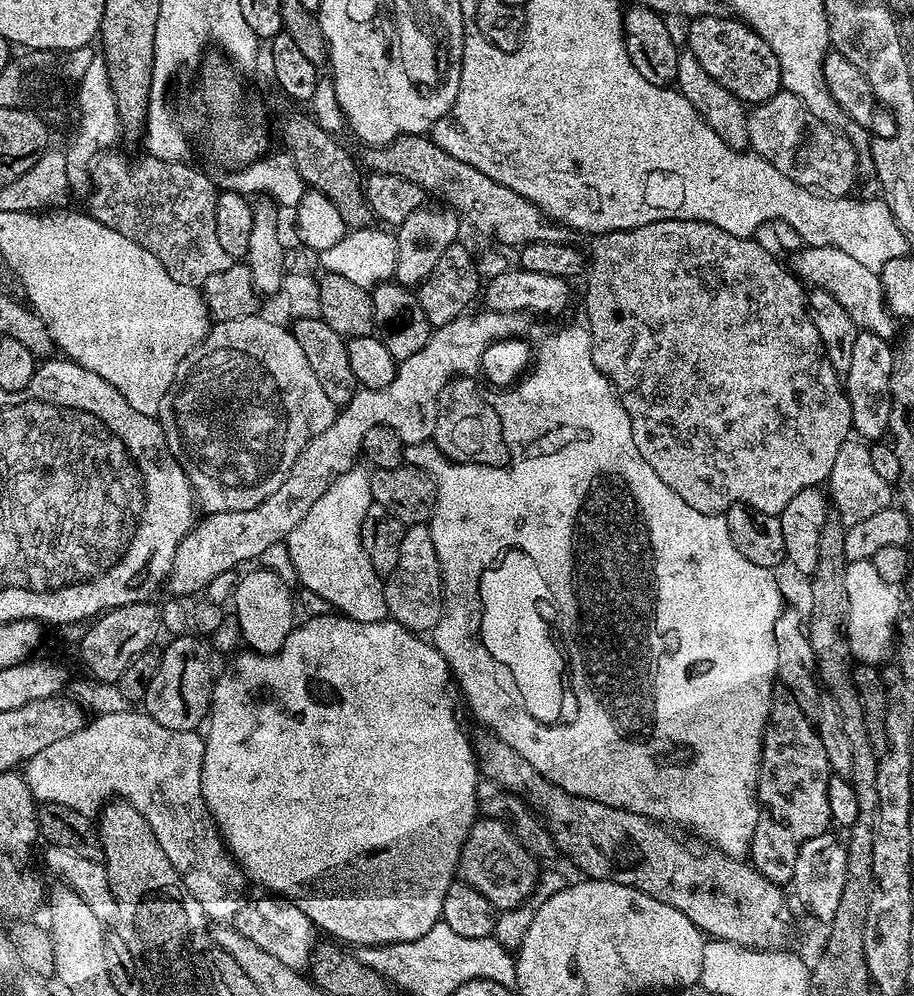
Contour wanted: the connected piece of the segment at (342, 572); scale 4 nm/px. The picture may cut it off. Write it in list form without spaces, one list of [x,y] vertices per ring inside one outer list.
[[[354,466],[349,472],[343,472],[328,487],[326,494],[310,506],[306,518],[290,530],[286,543],[262,550],[258,564],[277,572],[287,581],[293,579],[293,568],[301,586],[313,592],[318,599],[325,600],[332,607],[329,609],[348,616],[354,622],[378,622],[389,619],[389,615],[384,597],[384,580],[376,573],[374,566],[370,566],[370,558],[366,558],[366,550],[362,546],[362,518],[366,518],[366,510],[370,510],[374,501],[369,469],[360,467]]]

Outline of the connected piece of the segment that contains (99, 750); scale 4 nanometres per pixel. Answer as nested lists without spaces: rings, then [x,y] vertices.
[[[143,710],[102,713],[92,719],[89,719],[84,727],[78,729],[74,734],[70,734],[66,738],[54,742],[51,746],[46,746],[46,750],[42,750],[39,754],[34,754],[34,758],[30,758],[23,765],[22,775],[24,781],[30,786],[32,797],[34,797],[36,801],[46,804],[70,806],[87,817],[91,817],[109,798],[119,798],[132,804],[134,810],[138,810],[146,818],[146,822],[150,822],[150,830],[154,830],[158,842],[162,846],[162,850],[166,850],[166,858],[170,858],[174,870],[178,870],[178,874],[182,878],[184,892],[187,893],[191,899],[200,903],[205,917],[207,917],[211,923],[213,920],[213,925],[238,930],[238,934],[242,934],[242,938],[250,938],[250,942],[254,942],[254,946],[262,946],[262,950],[266,950],[266,954],[271,954],[272,957],[278,958],[278,962],[283,962],[288,968],[295,968],[297,970],[307,969],[312,960],[312,953],[318,945],[318,938],[316,938],[316,936],[318,937],[318,932],[313,925],[312,919],[309,918],[307,911],[305,911],[303,907],[292,908],[293,901],[291,899],[281,898],[275,894],[263,894],[264,896],[259,896],[256,892],[239,892],[238,889],[231,888],[231,886],[224,881],[224,856],[226,860],[226,852],[222,847],[222,841],[217,833],[216,826],[212,823],[212,815],[206,806],[204,795],[202,794],[202,758],[204,757],[203,735],[201,735],[199,731],[187,732],[186,730],[166,730],[166,726],[158,726],[158,722],[154,722],[154,718],[150,718],[147,712]]]

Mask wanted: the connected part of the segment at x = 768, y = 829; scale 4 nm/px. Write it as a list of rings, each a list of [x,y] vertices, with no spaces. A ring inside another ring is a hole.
[[[777,683],[762,741],[758,777],[760,817],[752,835],[750,860],[763,876],[781,886],[791,881],[798,850],[802,850],[810,838],[825,835],[829,831],[828,824],[833,823],[828,782],[834,765],[829,760],[829,745],[816,733],[812,720],[813,717],[798,706],[791,690]]]

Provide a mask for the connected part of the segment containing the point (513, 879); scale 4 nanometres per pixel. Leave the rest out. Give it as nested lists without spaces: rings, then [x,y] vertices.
[[[487,818],[477,819],[462,846],[458,876],[484,895],[494,909],[510,911],[529,903],[532,891],[541,883],[542,868],[535,856],[522,846],[520,839],[505,824]]]

